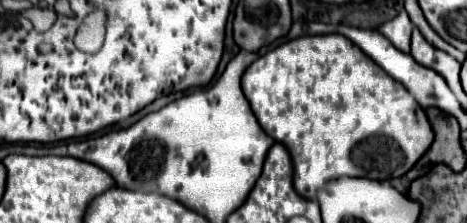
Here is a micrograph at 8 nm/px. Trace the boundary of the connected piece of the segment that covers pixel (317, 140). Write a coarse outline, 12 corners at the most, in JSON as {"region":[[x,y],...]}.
{"region":[[340,34],[300,36],[242,90],[306,200],[400,178],[434,140]]}

